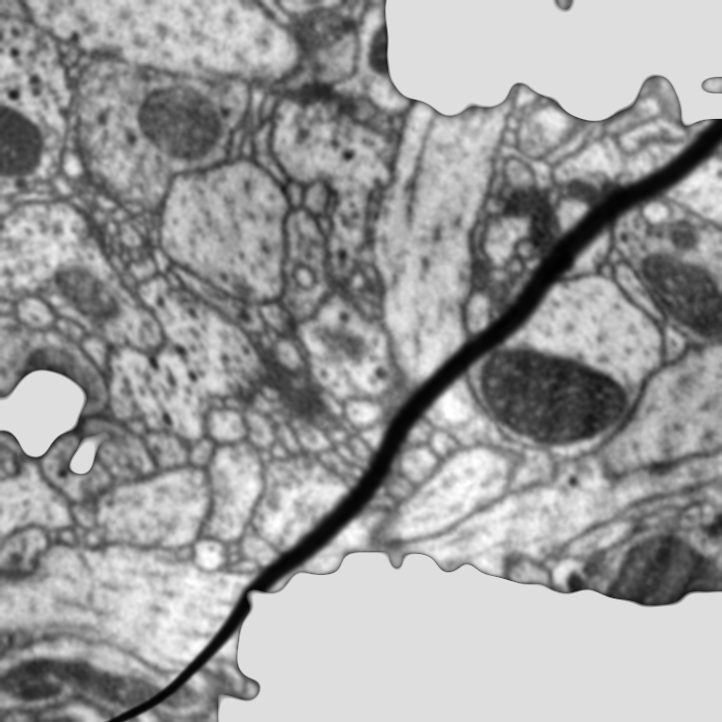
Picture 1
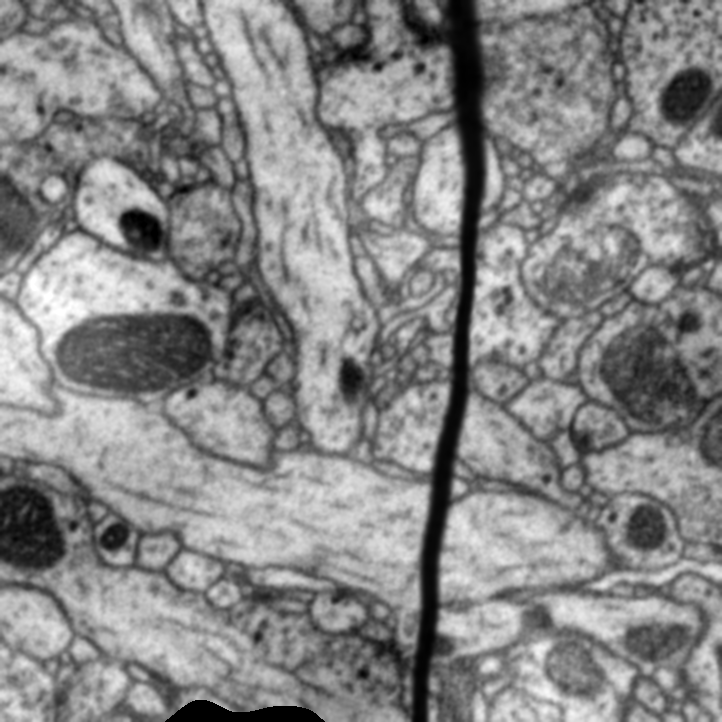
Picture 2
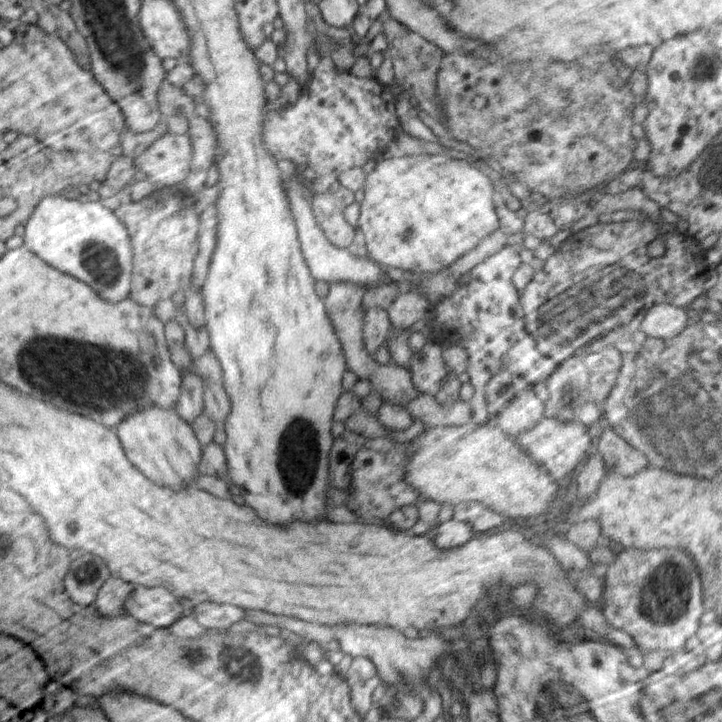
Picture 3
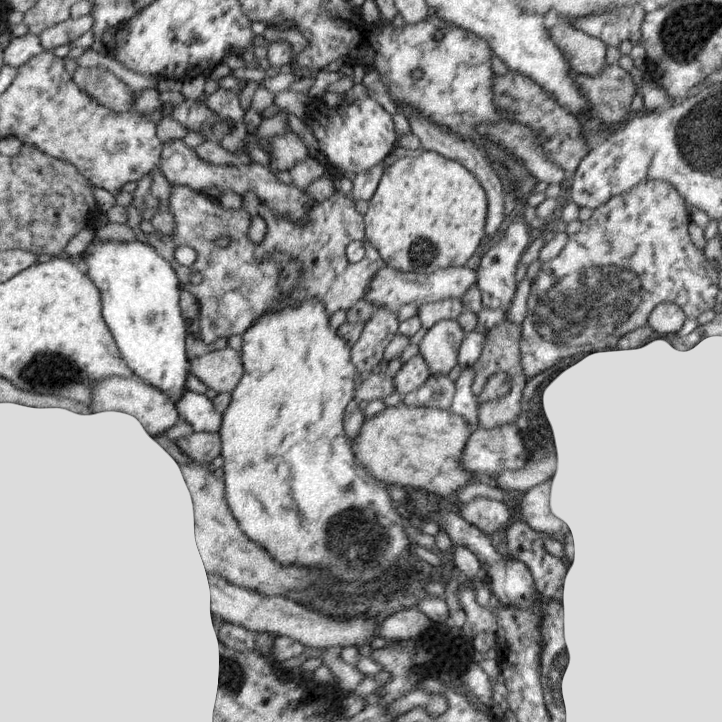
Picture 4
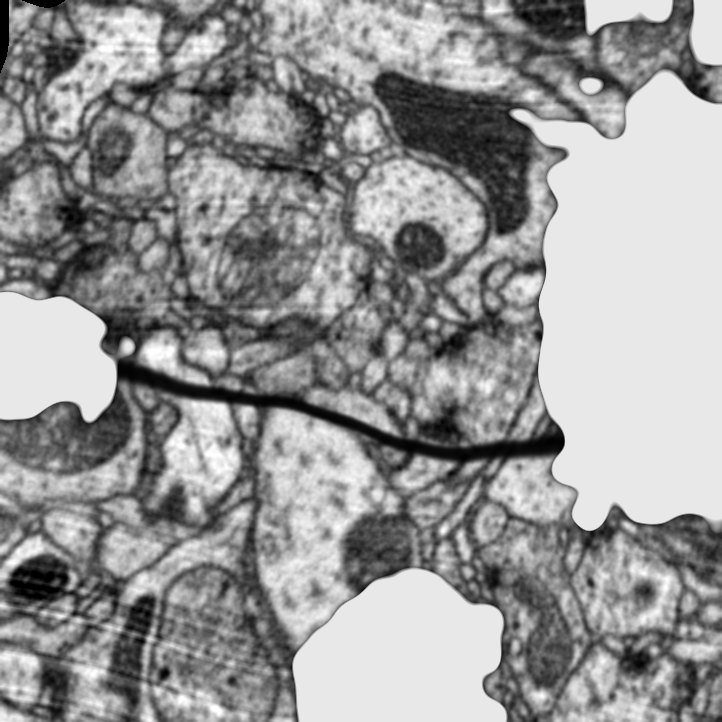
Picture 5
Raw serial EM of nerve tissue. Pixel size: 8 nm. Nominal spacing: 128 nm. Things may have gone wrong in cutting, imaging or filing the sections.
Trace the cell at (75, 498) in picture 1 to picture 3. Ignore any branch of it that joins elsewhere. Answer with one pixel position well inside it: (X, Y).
(618, 457)

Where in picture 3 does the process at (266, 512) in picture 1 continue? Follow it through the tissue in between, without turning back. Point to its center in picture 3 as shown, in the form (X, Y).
(377, 495)

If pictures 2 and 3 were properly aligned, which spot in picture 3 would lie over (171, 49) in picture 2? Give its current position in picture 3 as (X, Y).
(139, 77)

